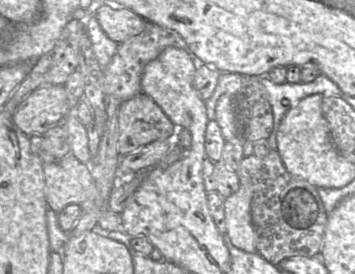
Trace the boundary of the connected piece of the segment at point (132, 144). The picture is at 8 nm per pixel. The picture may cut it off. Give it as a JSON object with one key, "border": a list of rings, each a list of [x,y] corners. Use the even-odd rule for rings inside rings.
{"border":[[[143,92],[121,103],[118,115],[118,151],[123,157],[154,142],[172,140],[174,124]]]}

